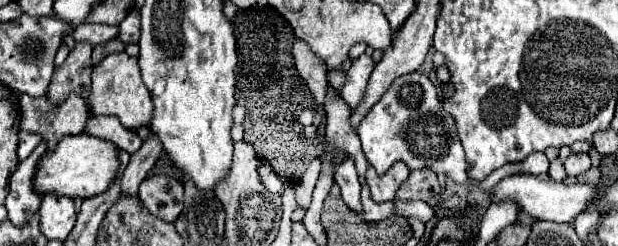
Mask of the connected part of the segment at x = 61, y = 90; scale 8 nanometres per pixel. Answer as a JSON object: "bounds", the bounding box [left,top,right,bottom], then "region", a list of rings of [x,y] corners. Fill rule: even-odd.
{"bounds":[49,41,93,107],"region":[[[75,41],[69,57],[61,67],[55,69],[51,85],[49,85],[49,101],[59,107],[71,93],[81,95],[81,99],[89,97],[91,91],[91,51],[93,45],[85,41]]]}

